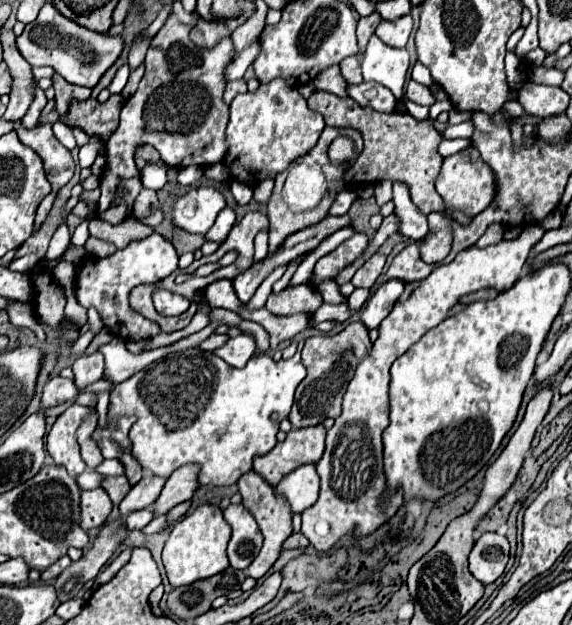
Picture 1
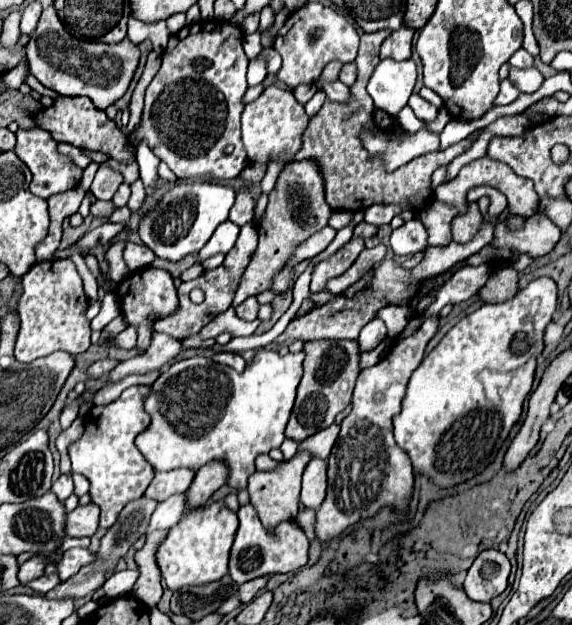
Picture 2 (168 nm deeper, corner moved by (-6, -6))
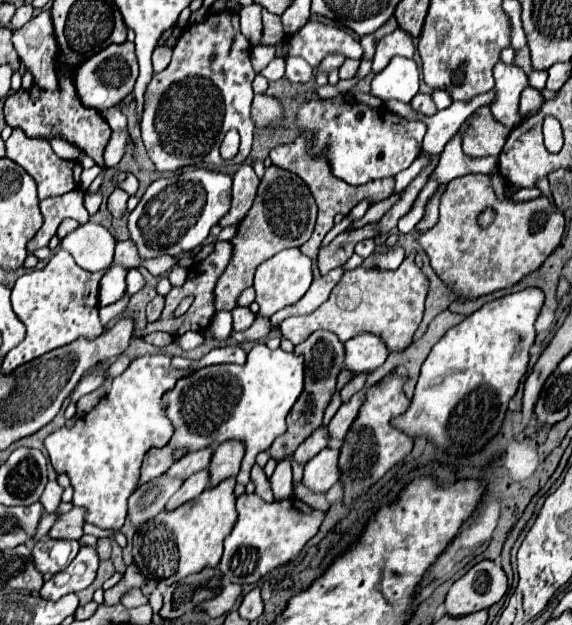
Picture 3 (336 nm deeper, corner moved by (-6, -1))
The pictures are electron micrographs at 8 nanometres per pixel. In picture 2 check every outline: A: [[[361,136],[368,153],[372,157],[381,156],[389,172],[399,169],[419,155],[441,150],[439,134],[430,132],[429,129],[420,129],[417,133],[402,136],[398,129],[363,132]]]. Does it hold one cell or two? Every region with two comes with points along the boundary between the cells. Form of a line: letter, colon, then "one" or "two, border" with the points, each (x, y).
A: one

